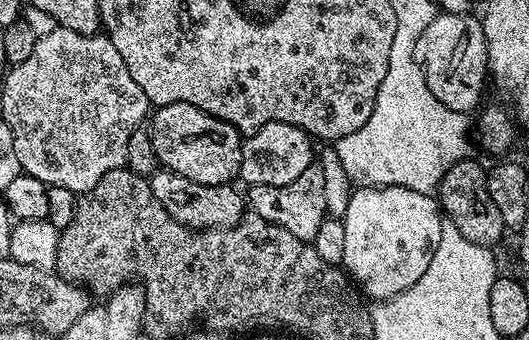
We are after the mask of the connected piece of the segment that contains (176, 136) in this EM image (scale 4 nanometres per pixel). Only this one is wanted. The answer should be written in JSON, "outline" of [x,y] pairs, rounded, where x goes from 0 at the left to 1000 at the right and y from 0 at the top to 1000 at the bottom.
{"outline":[[[319,303],[299,312],[284,335],[282,376],[293,468],[306,494],[350,515],[350,526],[365,526],[365,538],[389,544],[425,544],[452,521],[456,394],[433,362],[412,356],[357,303]]]}

